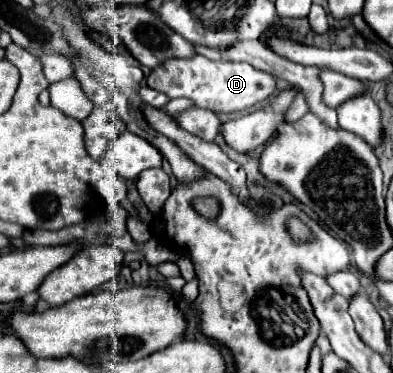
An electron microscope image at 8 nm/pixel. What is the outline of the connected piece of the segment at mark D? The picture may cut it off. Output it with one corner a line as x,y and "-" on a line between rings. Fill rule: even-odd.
202,55
192,61
176,61
176,65
164,65
164,69
152,69
146,79
148,87
166,93
168,97
188,97
196,107
210,109
214,113
234,113
256,103
266,101
274,95
276,85
270,73
258,71
248,63
230,63
230,61
210,61

